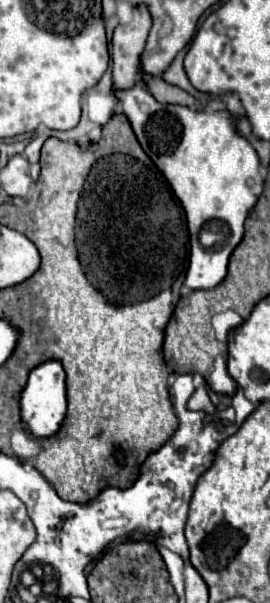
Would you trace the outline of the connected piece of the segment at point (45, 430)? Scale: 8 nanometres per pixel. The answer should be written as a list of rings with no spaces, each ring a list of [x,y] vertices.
[[[57,359],[45,361],[31,369],[21,391],[21,427],[33,437],[53,437],[59,433],[67,415],[67,383],[63,365]]]

